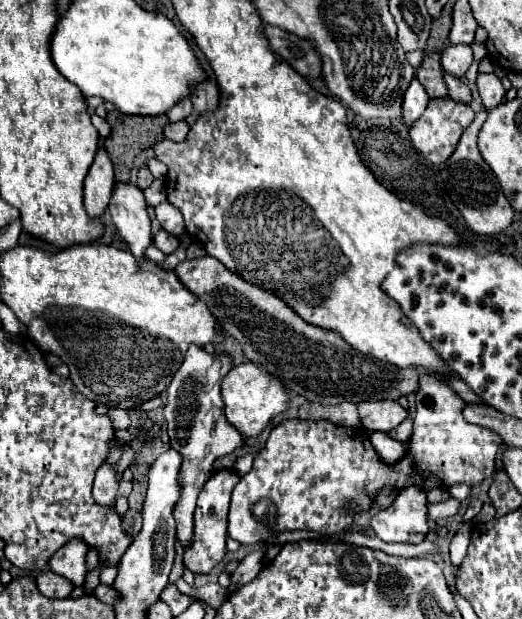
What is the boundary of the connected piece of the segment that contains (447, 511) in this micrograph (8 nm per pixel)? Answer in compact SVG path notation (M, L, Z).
M447 499L443 503L429 503L429 519L431 521L439 521L445 517L451 517L459 511L461 503L457 499Z

